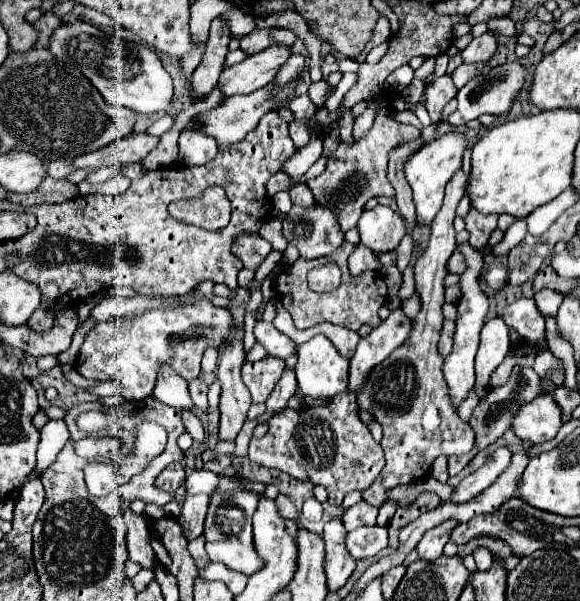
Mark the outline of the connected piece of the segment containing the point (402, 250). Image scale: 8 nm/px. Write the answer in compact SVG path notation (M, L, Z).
M405 235L397 247L397 269L405 271L405 267L411 261L411 247L413 247L413 239L411 235Z

